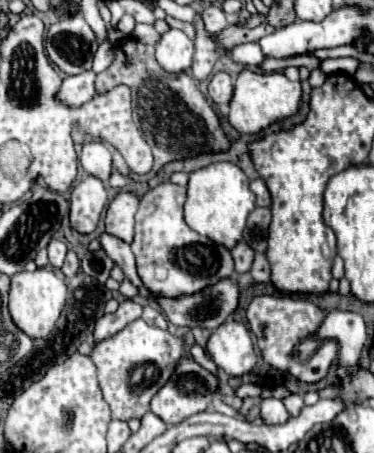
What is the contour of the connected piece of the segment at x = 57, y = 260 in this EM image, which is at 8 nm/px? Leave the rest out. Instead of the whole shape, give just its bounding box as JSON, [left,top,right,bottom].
[48,240,66,268]

